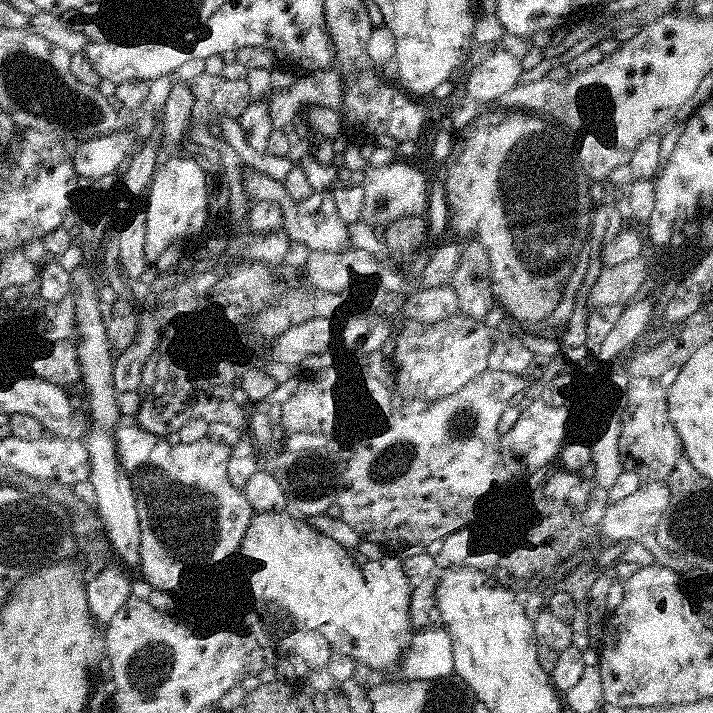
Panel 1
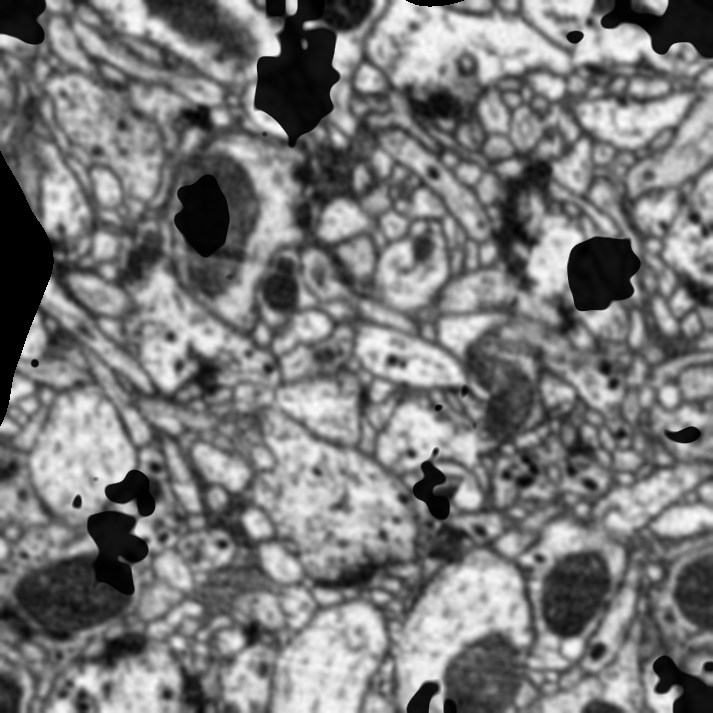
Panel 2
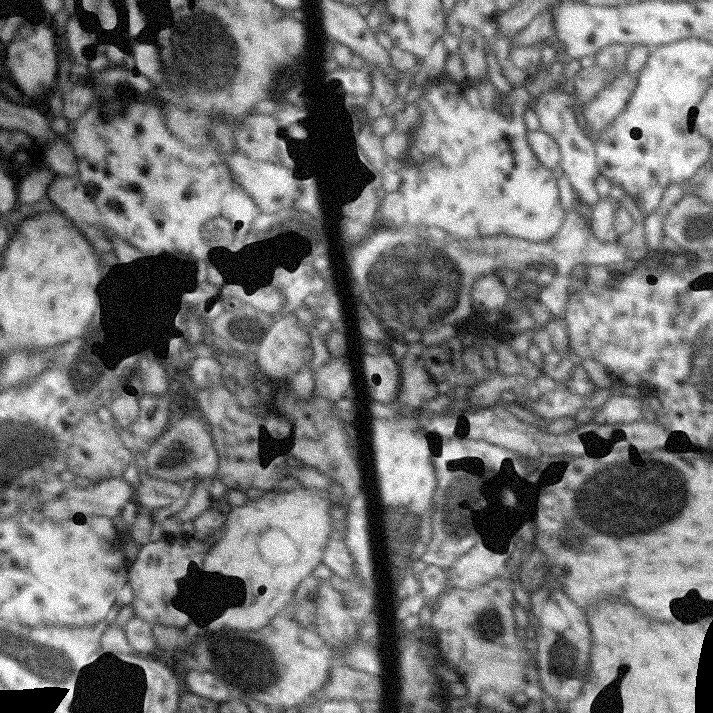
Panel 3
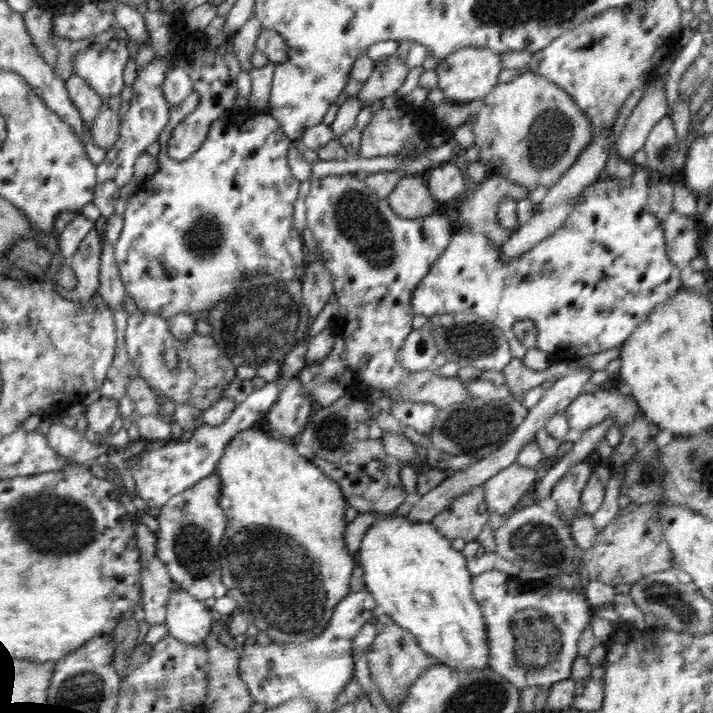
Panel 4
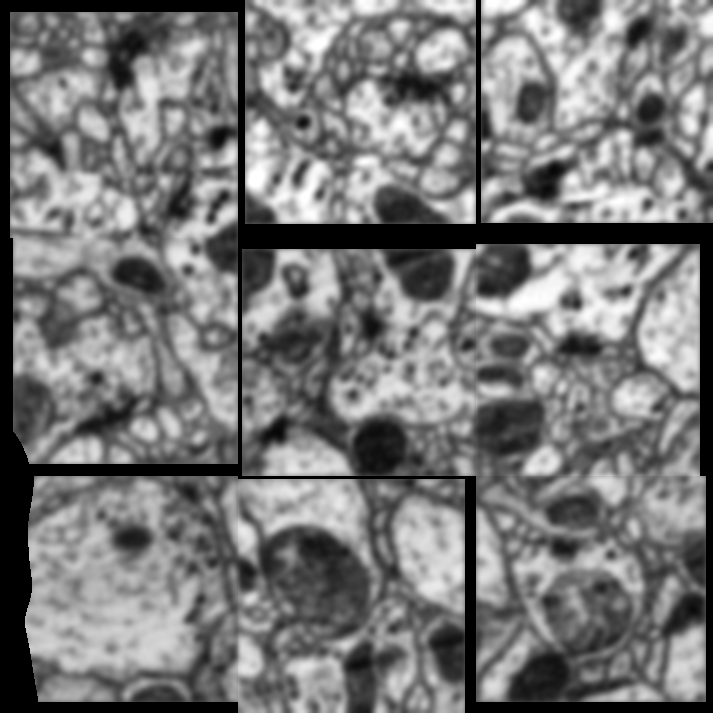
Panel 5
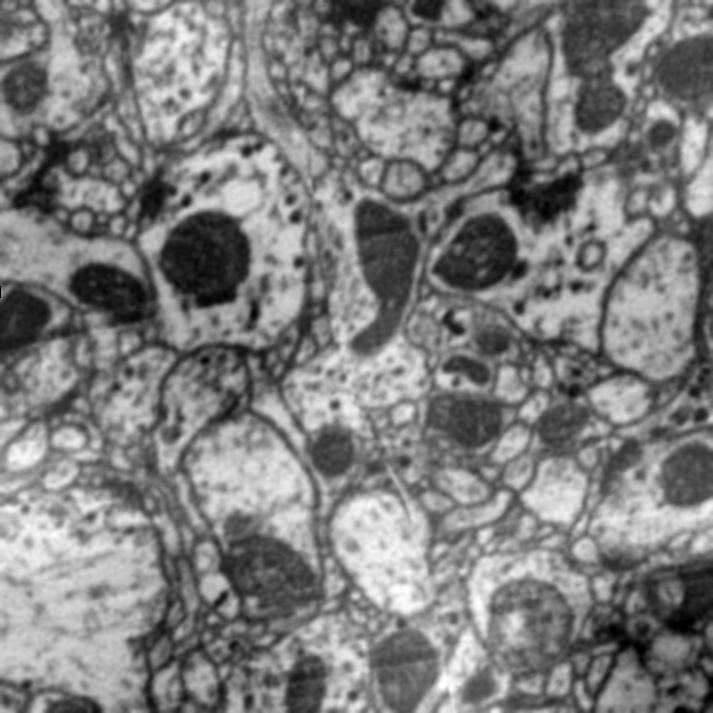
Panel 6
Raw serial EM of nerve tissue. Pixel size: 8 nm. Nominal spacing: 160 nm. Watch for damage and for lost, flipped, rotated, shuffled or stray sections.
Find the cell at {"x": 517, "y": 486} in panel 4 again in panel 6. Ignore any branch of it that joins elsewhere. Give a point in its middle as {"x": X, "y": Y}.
{"x": 515, "y": 439}

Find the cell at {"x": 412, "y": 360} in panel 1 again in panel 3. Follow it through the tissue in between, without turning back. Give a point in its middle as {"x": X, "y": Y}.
{"x": 282, "y": 349}

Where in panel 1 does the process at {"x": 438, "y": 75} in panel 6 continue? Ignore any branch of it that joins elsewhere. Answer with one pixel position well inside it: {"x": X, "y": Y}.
{"x": 499, "y": 74}

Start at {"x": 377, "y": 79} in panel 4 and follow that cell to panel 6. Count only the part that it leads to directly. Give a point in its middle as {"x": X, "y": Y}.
{"x": 390, "y": 25}

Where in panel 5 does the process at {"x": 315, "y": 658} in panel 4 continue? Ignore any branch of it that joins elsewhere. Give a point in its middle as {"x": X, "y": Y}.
{"x": 351, "y": 689}

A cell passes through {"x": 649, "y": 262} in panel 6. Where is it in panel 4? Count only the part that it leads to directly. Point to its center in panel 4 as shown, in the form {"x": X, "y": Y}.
{"x": 674, "y": 366}

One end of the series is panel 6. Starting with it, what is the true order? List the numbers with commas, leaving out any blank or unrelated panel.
6, 5, 4, 3, 2, 1

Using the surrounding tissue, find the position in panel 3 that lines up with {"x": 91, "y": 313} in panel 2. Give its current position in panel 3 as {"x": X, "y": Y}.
{"x": 56, "y": 163}

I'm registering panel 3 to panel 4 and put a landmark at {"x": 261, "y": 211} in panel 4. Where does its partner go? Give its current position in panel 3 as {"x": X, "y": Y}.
{"x": 425, "y": 174}

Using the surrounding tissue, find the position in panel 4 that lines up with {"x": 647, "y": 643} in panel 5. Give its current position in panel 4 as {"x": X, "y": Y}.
{"x": 590, "y": 676}

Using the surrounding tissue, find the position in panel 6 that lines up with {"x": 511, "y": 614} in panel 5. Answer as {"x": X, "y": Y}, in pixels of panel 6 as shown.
{"x": 453, "y": 620}

